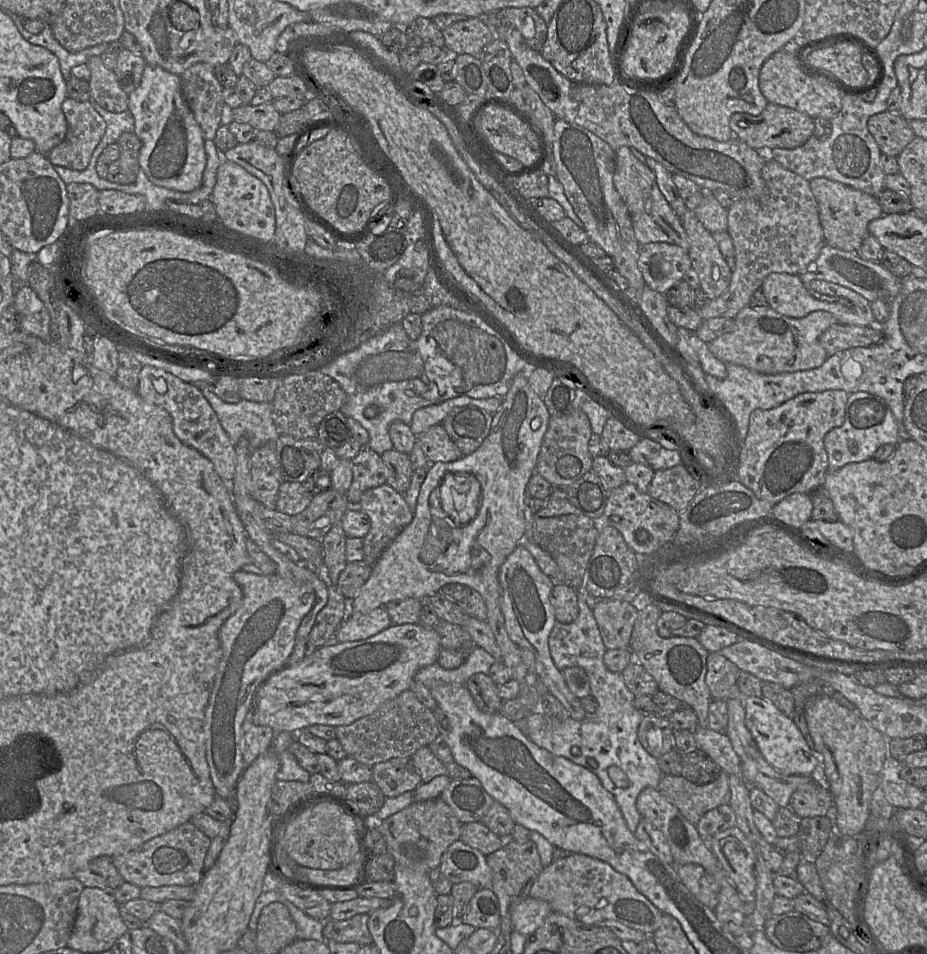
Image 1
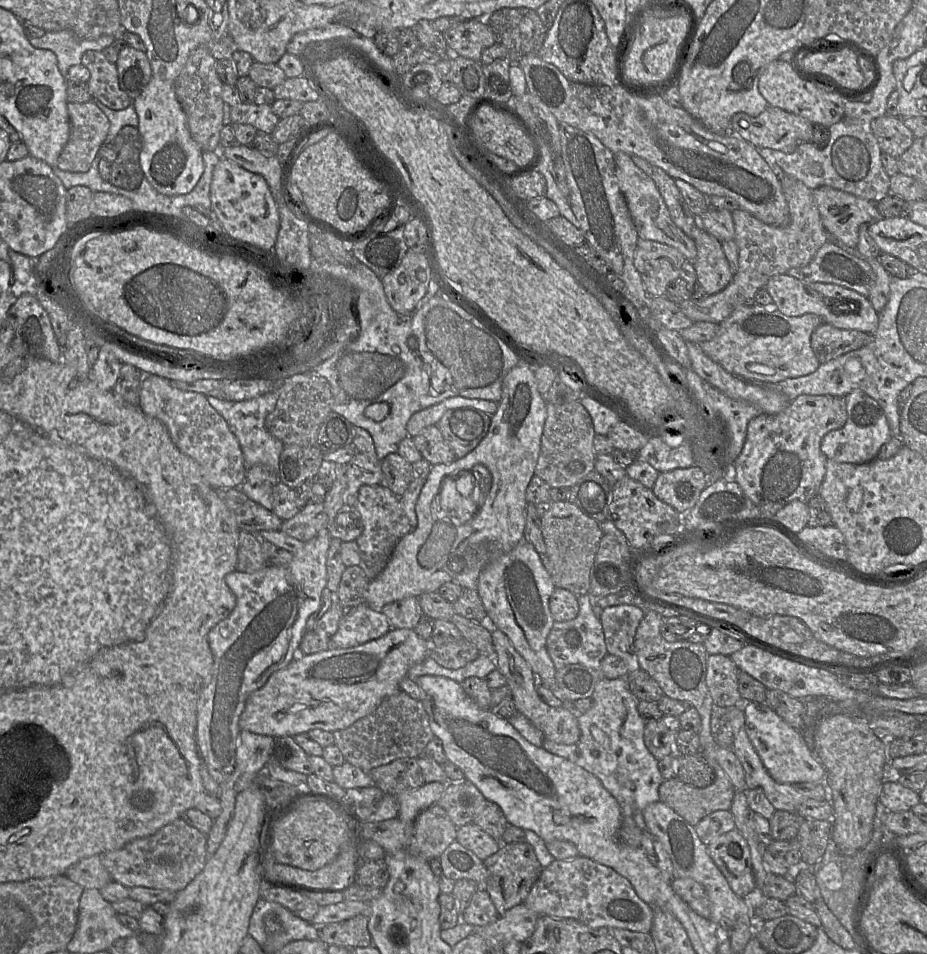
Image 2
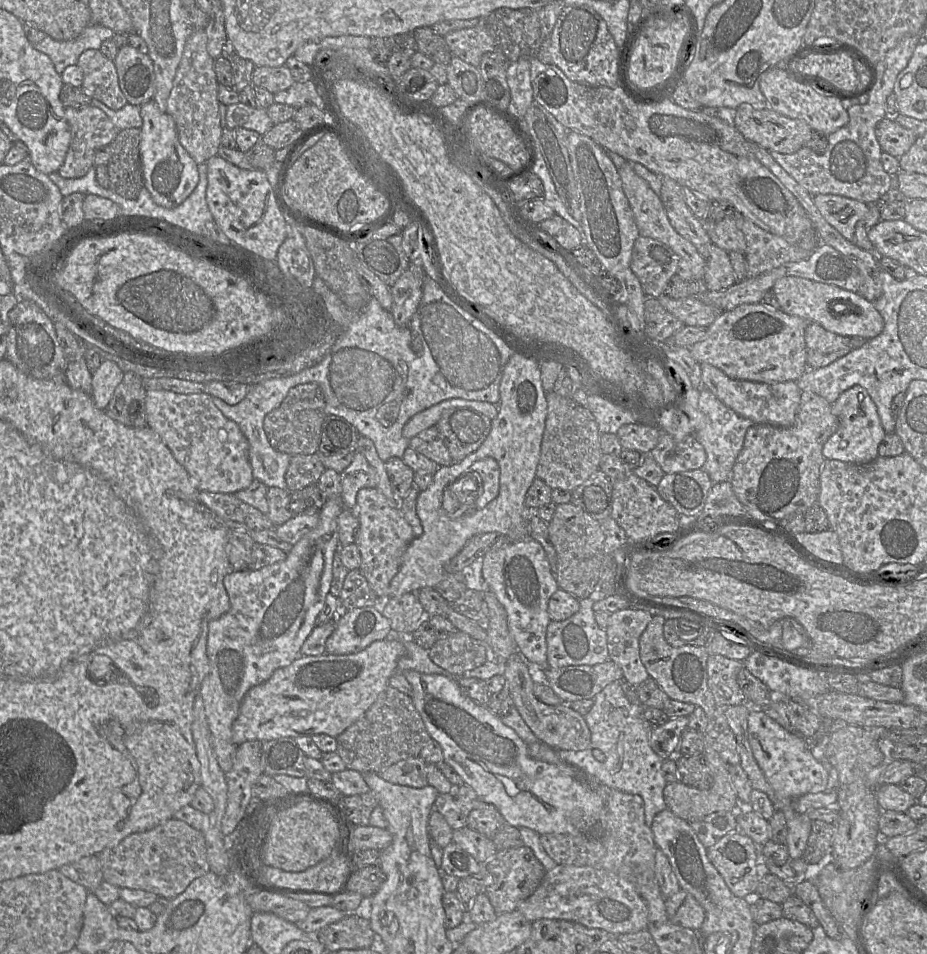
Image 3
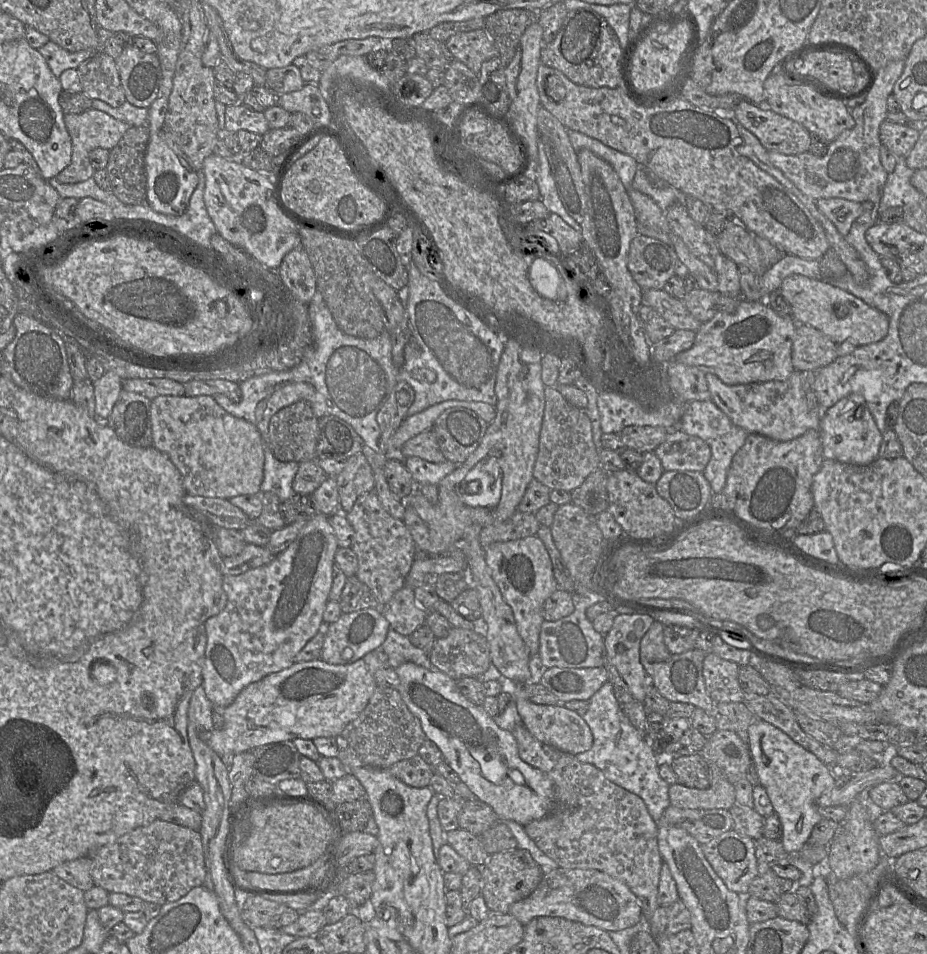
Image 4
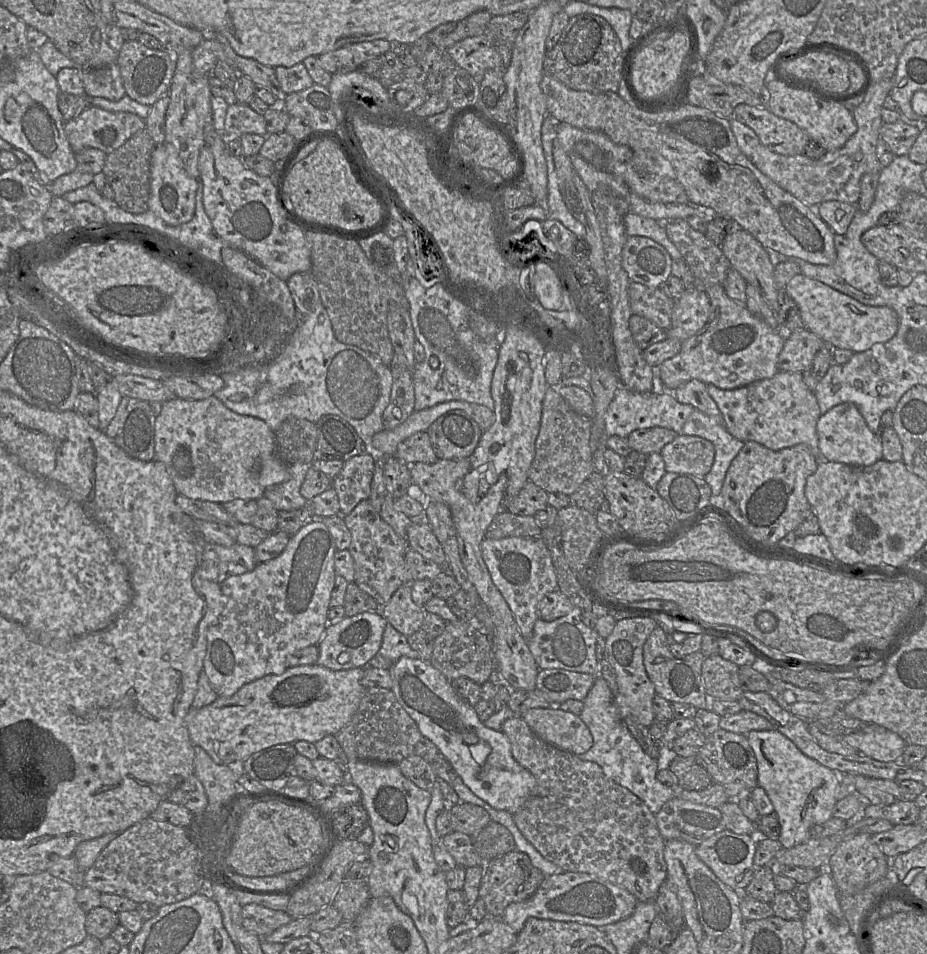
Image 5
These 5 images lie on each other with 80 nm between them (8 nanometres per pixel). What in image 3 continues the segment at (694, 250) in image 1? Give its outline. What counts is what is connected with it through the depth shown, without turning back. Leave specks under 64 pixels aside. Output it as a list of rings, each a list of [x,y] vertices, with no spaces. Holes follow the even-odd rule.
[[[714,244],[711,245],[709,257],[706,259],[702,282],[709,291],[722,291],[737,283],[729,253]]]

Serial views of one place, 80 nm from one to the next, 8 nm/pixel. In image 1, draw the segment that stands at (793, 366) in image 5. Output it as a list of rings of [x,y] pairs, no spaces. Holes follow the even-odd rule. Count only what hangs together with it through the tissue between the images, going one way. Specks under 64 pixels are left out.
[[[836,323],[819,337],[821,346],[828,356],[854,347],[868,347],[884,341],[884,334],[879,326],[855,326]]]

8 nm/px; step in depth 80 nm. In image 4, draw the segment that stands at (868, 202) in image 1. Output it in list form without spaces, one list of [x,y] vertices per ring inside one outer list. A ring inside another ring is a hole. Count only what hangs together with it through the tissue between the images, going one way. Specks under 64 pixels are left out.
[[[843,198],[819,199],[816,200],[816,206],[843,237],[862,213],[861,203]]]

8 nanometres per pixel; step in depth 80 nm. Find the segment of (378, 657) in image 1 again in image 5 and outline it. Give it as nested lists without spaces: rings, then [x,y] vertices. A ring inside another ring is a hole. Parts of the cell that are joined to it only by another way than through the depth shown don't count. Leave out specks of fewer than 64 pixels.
[[[315,663],[311,665],[302,665],[287,668],[280,675],[266,675],[260,679],[245,684],[232,696],[217,697],[213,703],[199,709],[191,707],[185,717],[185,724],[188,728],[190,739],[194,745],[198,745],[203,748],[216,764],[235,764],[235,766],[241,764],[252,754],[278,744],[295,743],[297,741],[308,741],[314,744],[327,735],[336,735],[343,729],[343,727],[348,724],[348,722],[354,716],[358,710],[361,699],[367,690],[361,684],[361,679],[364,675],[365,668],[366,667],[352,668],[348,670],[331,670]]]

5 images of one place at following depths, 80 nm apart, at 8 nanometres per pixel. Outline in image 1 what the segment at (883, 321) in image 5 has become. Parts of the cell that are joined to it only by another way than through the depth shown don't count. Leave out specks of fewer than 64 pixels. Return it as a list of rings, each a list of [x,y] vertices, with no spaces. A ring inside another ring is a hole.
[[[771,273],[763,281],[761,290],[768,306],[790,318],[804,318],[814,311],[826,311],[835,316],[838,323],[855,326],[870,326],[875,323],[871,303],[857,292],[825,280],[812,280],[805,284],[798,275]]]

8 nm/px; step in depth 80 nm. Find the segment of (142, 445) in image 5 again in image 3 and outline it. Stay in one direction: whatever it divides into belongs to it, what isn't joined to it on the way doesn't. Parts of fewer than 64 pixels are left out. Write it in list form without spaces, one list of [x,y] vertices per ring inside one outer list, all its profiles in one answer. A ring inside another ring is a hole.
[[[132,371],[124,372],[105,409],[116,421],[135,428],[148,426],[146,415],[146,388],[143,378]]]

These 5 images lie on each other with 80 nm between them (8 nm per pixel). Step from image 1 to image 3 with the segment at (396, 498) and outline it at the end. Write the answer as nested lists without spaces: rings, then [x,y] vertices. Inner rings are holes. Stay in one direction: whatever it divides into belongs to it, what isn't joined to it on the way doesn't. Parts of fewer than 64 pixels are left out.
[[[377,488],[360,489],[352,512],[360,523],[354,542],[361,556],[359,570],[378,597],[379,605],[387,599],[390,582],[399,571],[402,557],[415,536],[401,510],[395,507]]]

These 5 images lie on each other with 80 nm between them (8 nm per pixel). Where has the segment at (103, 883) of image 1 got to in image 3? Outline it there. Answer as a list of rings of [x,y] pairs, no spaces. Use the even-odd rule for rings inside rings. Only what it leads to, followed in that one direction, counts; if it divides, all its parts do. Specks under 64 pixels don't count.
[[[90,855],[58,869],[60,873],[73,882],[93,892],[104,880],[98,855]]]

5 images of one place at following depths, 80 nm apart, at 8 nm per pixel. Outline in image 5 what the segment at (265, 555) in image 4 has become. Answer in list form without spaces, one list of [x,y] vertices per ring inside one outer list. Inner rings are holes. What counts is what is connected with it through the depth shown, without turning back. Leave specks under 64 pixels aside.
[[[207,542],[205,545],[201,577],[221,584],[230,576],[252,571],[257,565],[254,548],[234,543],[230,547]]]

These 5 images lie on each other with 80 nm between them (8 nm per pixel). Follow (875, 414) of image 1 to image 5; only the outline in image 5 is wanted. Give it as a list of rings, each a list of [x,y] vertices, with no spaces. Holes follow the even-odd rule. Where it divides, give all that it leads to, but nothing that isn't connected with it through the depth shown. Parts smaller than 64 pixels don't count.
[[[852,403],[838,404],[822,414],[817,422],[817,435],[821,459],[852,466],[870,466],[883,458],[879,434],[868,428]]]

